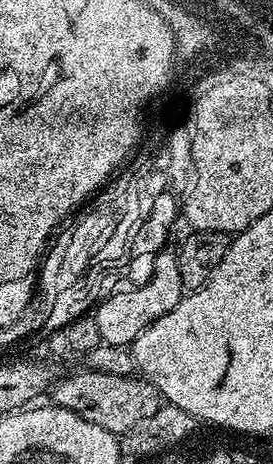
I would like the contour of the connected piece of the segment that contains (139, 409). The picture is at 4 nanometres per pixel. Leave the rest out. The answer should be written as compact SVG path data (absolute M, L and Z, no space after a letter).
M82 370L67 376L66 379L58 378L53 383L52 402L58 407L79 413L79 417L91 421L91 425L100 425L113 434L117 434L118 431L125 430L125 427L133 426L137 419L145 418L145 415L149 415L149 412L156 407L158 394L155 393L155 386L148 380L137 377L131 383L133 375L112 376L111 373L102 371Z

